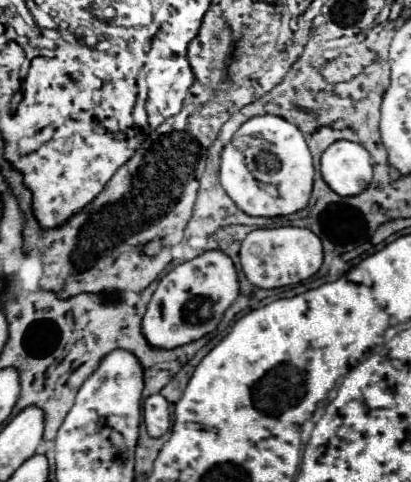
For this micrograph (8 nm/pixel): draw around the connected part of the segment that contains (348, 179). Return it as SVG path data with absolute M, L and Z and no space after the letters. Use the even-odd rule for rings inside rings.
M337 140L321 156L321 176L339 196L355 196L371 182L371 154L357 142Z

